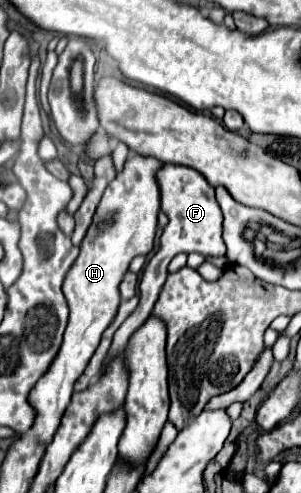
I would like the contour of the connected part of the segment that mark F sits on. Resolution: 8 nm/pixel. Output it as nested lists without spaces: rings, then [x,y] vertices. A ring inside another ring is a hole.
[[[163,165],[157,171],[155,177],[157,177],[159,195],[161,195],[161,211],[169,217],[169,223],[167,223],[167,227],[161,235],[161,249],[157,251],[157,255],[143,269],[143,277],[141,277],[141,283],[139,283],[139,307],[115,331],[113,343],[109,347],[109,353],[103,361],[101,371],[105,371],[105,367],[113,359],[123,355],[123,349],[125,349],[129,337],[133,335],[133,331],[139,329],[143,325],[143,321],[147,321],[147,317],[151,315],[153,305],[159,297],[159,291],[165,283],[167,265],[177,253],[201,253],[205,257],[207,255],[225,257],[225,245],[223,245],[223,239],[221,239],[223,215],[221,215],[221,209],[219,209],[217,199],[215,199],[215,189],[211,189],[207,185],[203,175],[195,173],[195,169],[187,169],[187,167],[179,167],[179,165]]]

